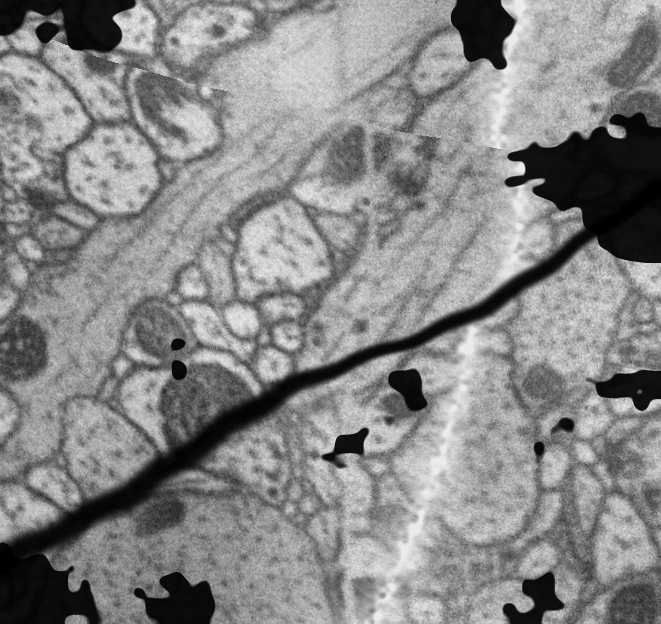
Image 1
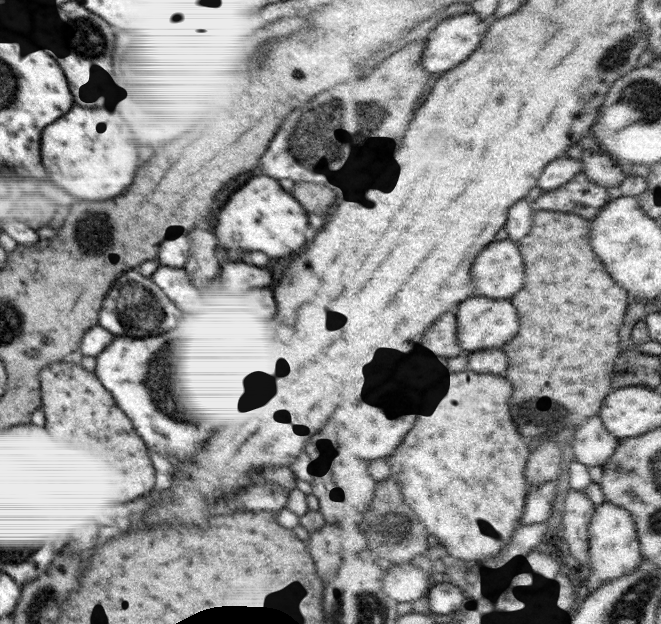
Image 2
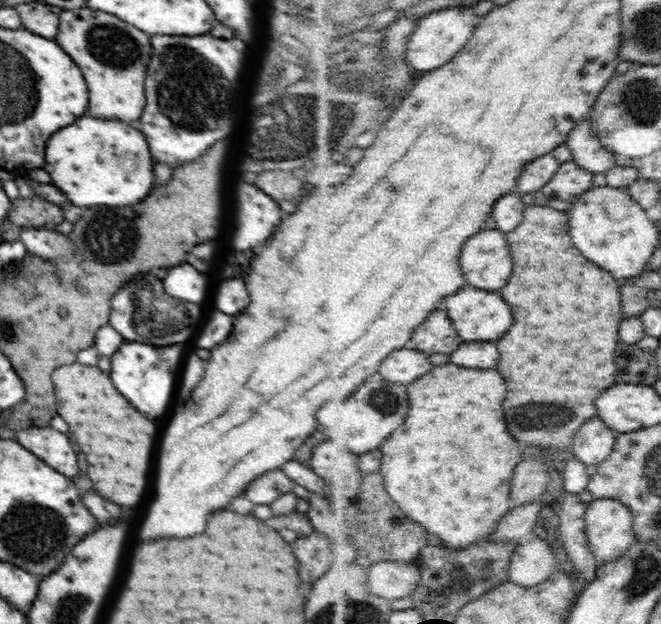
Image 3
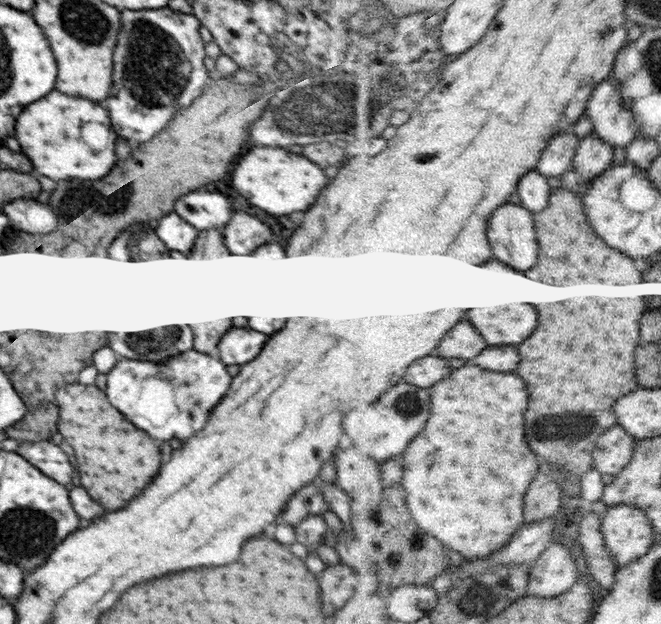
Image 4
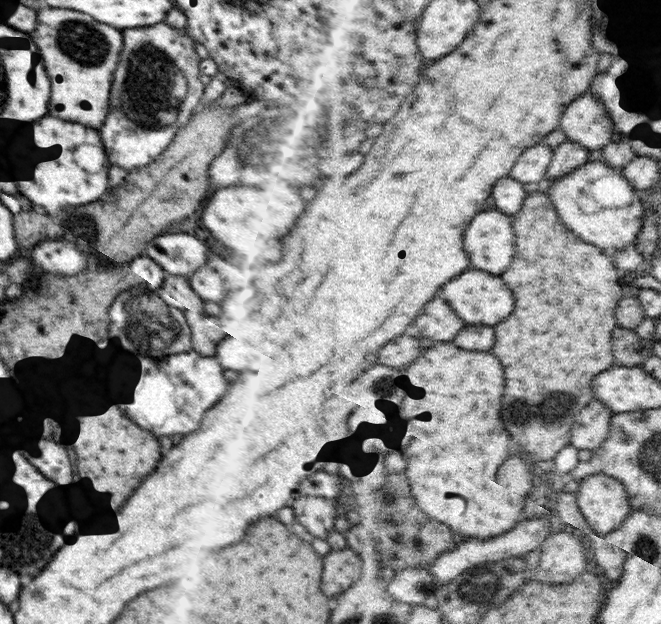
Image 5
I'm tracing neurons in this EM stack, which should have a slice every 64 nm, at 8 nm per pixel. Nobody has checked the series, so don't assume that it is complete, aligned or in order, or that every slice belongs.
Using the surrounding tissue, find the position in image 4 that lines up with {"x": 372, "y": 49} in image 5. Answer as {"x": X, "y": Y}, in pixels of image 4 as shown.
{"x": 397, "y": 49}

